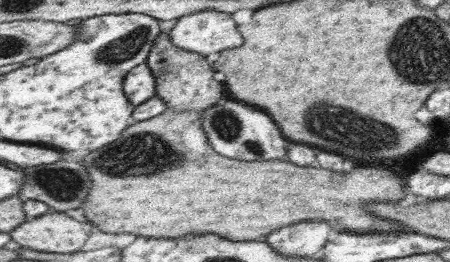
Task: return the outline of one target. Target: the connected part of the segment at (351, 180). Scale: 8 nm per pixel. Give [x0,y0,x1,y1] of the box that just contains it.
[82,109,406,241]

